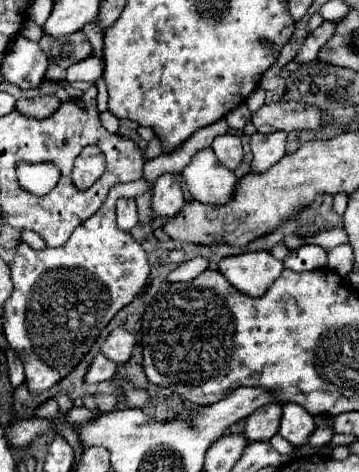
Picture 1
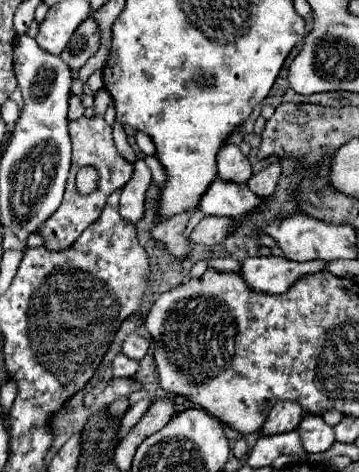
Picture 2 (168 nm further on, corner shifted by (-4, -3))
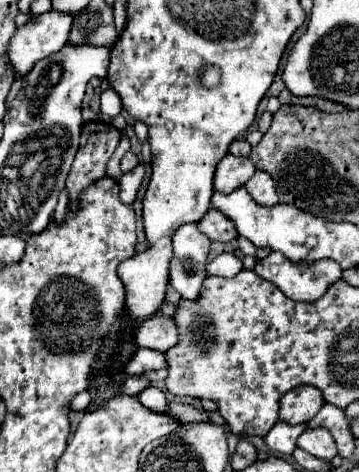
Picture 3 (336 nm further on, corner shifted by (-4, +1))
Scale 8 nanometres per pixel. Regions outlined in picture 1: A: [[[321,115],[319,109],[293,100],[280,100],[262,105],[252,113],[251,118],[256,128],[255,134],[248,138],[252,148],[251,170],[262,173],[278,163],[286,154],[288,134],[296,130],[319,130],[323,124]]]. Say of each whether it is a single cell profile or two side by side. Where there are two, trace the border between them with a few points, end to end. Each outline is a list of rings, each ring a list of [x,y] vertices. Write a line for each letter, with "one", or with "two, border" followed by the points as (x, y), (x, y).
A: two, border (256, 132), (273, 132), (279, 129), (288, 133)

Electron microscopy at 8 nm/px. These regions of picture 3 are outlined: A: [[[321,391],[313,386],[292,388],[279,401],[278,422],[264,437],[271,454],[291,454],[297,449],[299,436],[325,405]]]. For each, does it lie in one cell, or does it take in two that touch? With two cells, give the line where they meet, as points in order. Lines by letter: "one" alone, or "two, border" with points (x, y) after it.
A: two, border (278, 421), (286, 421), (292, 424), (307, 423)

